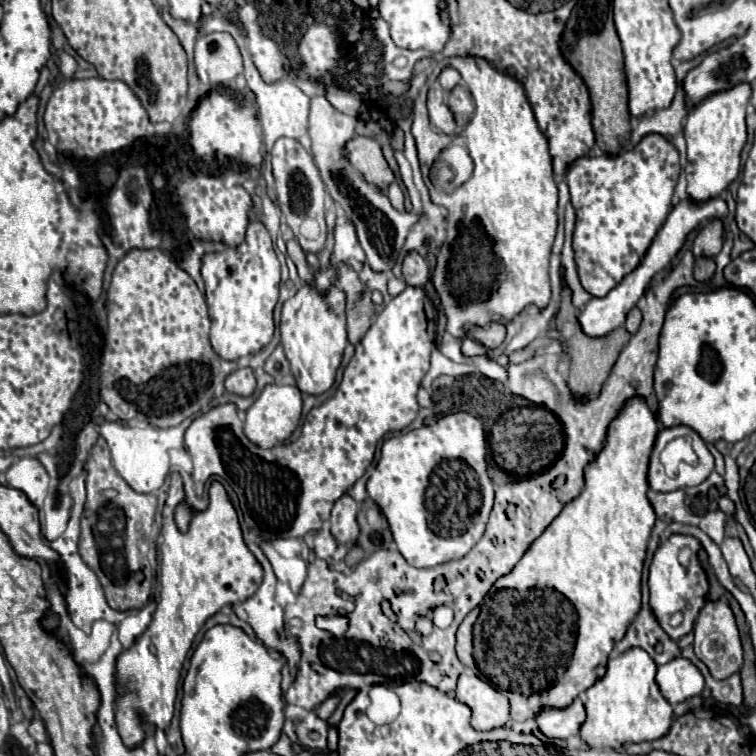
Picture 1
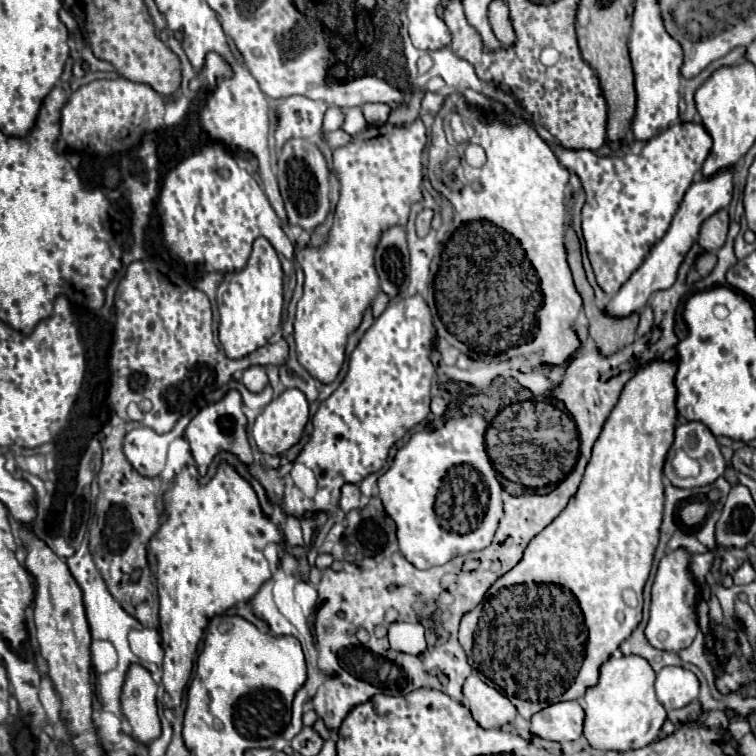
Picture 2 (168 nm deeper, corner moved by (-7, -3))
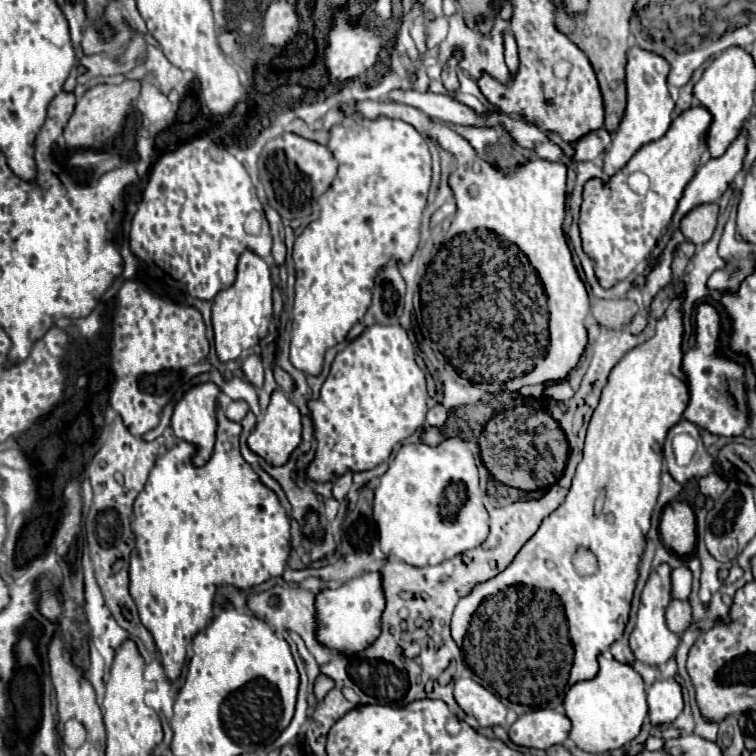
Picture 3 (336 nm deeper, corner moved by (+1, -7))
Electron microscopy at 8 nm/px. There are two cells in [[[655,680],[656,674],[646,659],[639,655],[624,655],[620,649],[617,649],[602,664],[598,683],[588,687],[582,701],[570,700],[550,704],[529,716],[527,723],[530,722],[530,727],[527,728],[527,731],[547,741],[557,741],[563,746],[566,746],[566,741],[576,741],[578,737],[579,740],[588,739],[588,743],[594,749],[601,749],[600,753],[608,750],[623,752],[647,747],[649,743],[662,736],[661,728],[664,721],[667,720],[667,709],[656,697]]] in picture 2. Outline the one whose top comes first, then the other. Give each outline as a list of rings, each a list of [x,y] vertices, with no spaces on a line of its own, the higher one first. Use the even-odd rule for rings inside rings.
[[[620,649],[614,651],[609,659],[600,667],[598,683],[588,687],[581,701],[584,710],[583,736],[594,749],[600,753],[608,750],[623,752],[631,749],[647,747],[652,741],[659,739],[661,728],[667,720],[667,709],[658,701],[655,693],[656,674],[646,659],[639,655],[624,655]]]
[[[581,701],[557,702],[529,716],[527,731],[566,746],[566,741],[576,741],[578,737],[582,739],[584,716]]]

